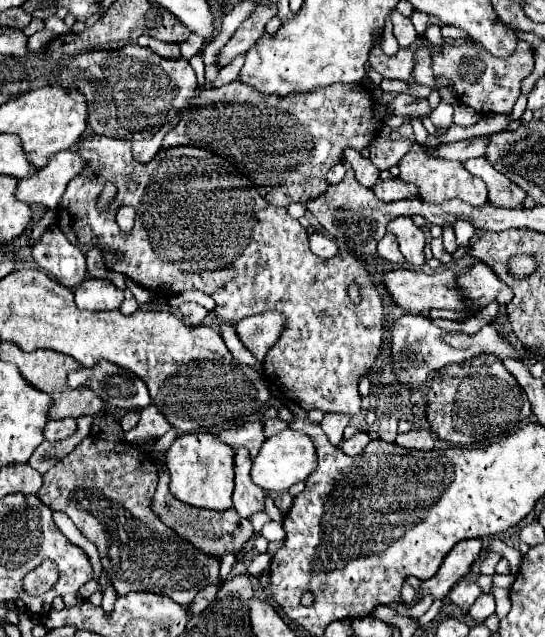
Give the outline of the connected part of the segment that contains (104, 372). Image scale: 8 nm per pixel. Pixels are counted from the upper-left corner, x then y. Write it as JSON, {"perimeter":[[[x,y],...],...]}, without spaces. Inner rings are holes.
{"perimeter":[[[99,361],[93,369],[83,367],[79,371],[71,371],[67,383],[71,387],[87,385],[105,403],[123,411],[141,411],[151,405],[147,385],[135,373],[109,361]]]}

